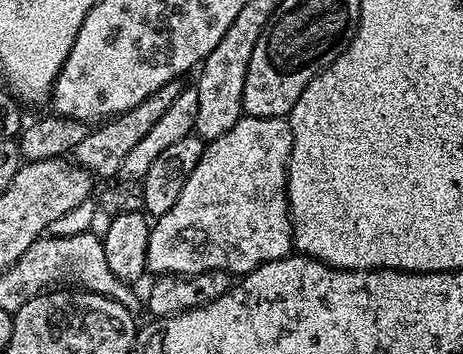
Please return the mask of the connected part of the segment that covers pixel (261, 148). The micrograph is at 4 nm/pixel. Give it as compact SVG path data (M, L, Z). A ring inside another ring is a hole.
M241 115L240 121L234 126L230 126L230 130L226 130L226 134L222 134L222 138L207 141L202 158L198 162L198 166L194 166L194 174L190 174L190 179L186 181L185 188L182 189L182 195L179 196L178 202L174 202L174 206L167 214L155 217L154 223L151 225L152 233L150 234L150 242L146 250L146 258L148 259L147 271L156 276L193 276L194 274L202 274L210 270L222 270L233 274L243 274L252 272L258 266L262 266L266 262L274 262L278 258L289 255L293 251L292 247L292 219L288 217L288 159L292 153L292 125L283 116L271 116L270 118L262 118L261 116Z

